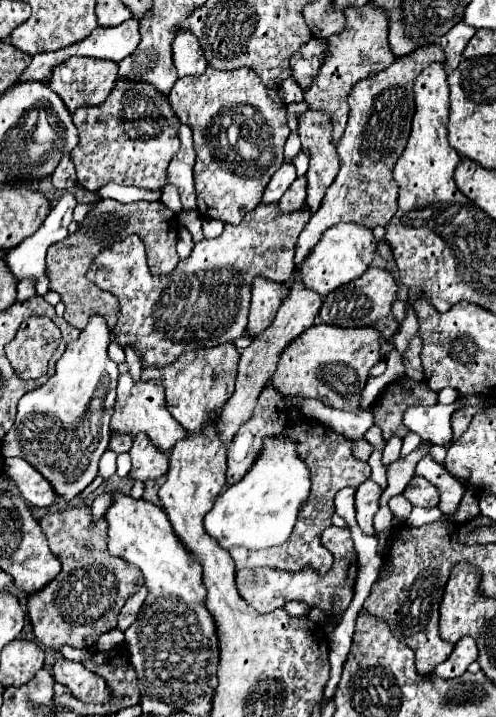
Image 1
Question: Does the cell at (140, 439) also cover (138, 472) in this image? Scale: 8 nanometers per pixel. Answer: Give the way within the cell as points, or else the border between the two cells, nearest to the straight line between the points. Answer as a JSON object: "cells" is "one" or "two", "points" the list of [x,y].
{"cells":"one","points":[[142,455],[142,472]]}

